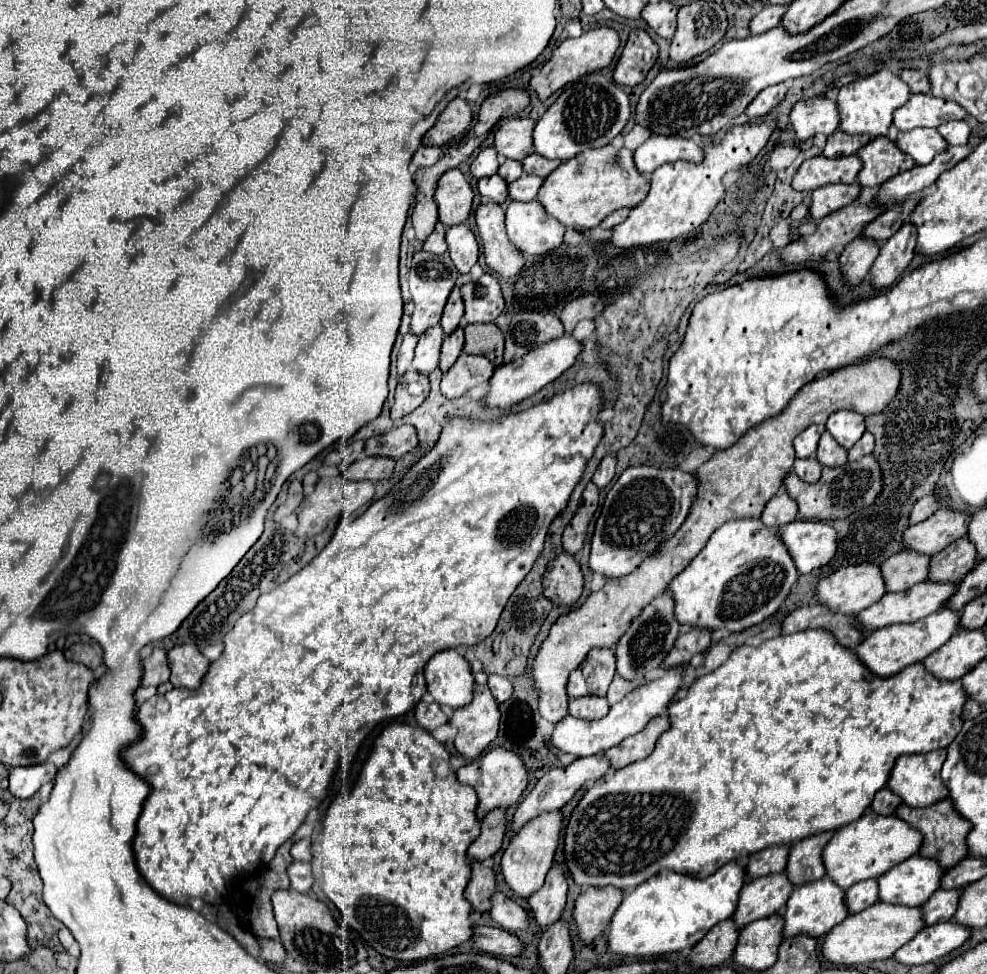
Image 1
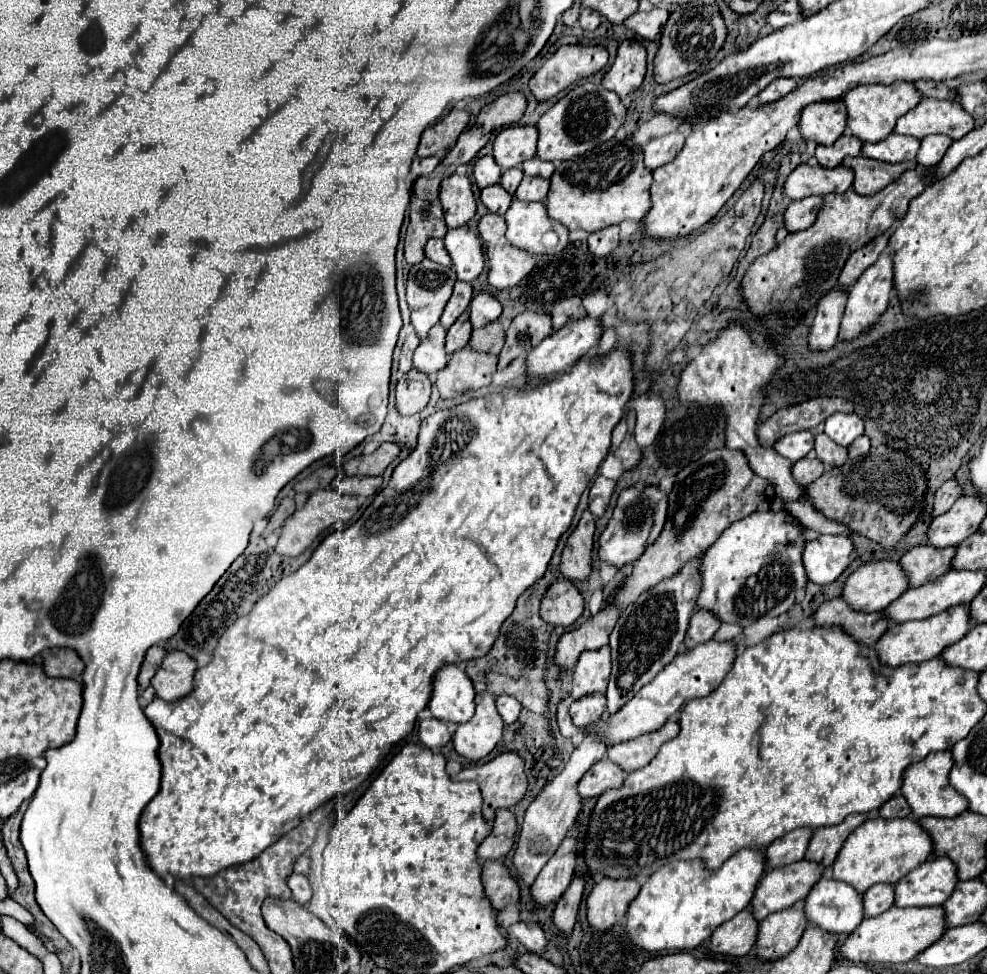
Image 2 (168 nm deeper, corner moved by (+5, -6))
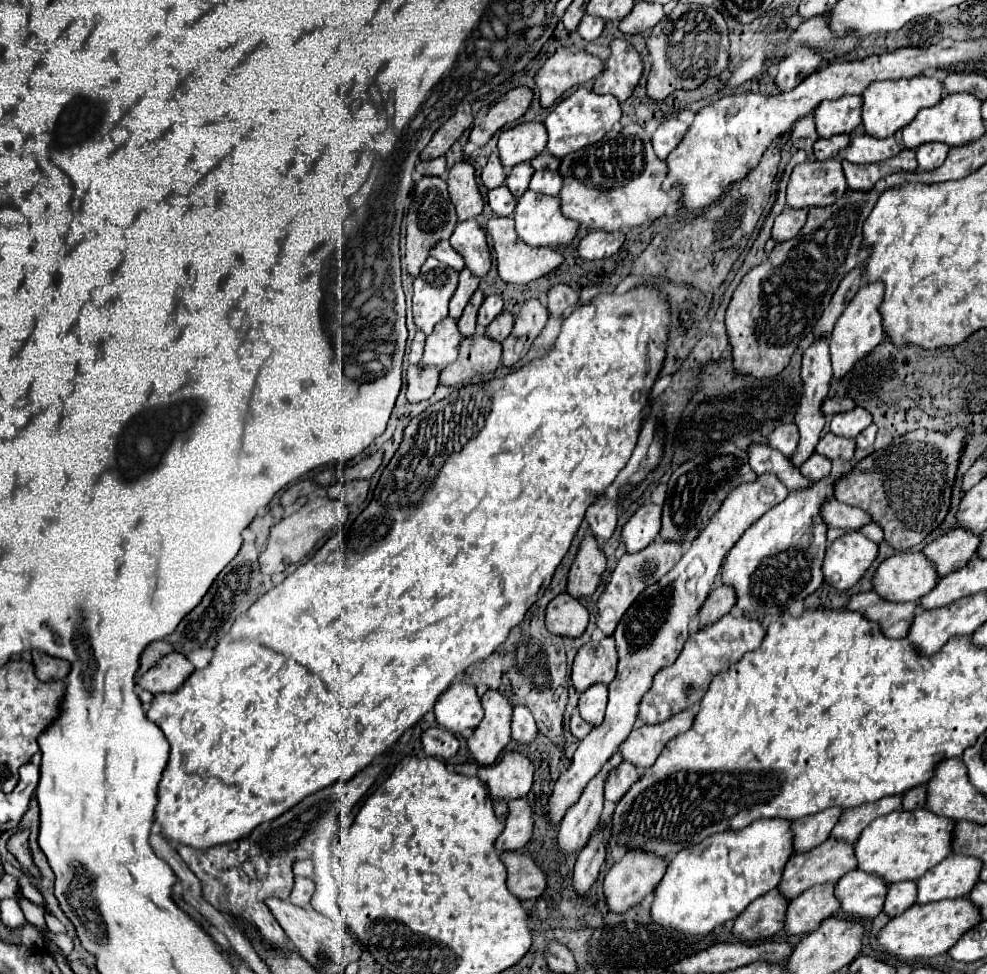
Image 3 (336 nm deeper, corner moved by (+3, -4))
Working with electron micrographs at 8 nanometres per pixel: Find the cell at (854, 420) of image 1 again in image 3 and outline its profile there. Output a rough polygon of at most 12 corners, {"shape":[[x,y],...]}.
{"shape":[[863,407],[837,413],[831,431],[839,437],[857,437],[871,425]]}

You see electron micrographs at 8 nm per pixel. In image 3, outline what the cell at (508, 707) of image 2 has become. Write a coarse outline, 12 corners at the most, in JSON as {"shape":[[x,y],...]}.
{"shape":[[525,707],[513,709],[513,739],[533,743],[537,723]]}

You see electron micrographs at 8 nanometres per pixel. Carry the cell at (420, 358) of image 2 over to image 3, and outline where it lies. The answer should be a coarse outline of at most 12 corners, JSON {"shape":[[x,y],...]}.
{"shape":[[445,317],[427,337],[423,363],[445,365],[457,359],[463,335]]}

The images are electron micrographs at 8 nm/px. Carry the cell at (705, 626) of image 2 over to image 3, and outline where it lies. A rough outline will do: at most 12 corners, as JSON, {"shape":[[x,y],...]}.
{"shape":[[731,585],[715,587],[699,609],[701,627],[715,623],[737,601]]}

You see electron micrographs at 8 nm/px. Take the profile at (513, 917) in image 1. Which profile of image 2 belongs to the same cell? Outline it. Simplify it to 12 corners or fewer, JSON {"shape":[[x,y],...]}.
{"shape":[[531,921],[507,929],[531,953],[547,945],[543,929]]}

